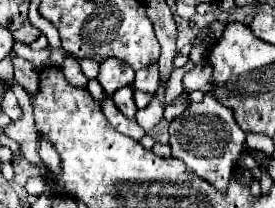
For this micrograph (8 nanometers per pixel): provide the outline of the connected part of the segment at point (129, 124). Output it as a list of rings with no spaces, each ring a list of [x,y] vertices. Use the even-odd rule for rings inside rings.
[[[104,94],[104,98],[102,98],[102,112],[118,132],[122,132],[134,140],[140,140],[144,136],[144,130],[138,126],[138,122],[134,118],[120,114],[120,110],[116,110],[116,104],[112,102],[112,96],[108,96],[108,94]]]

